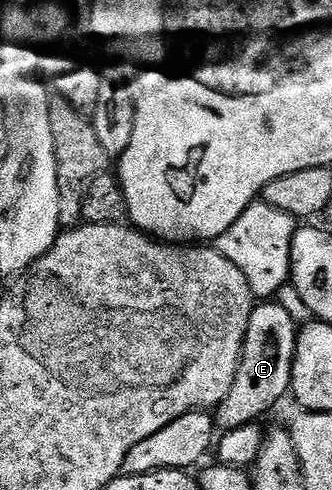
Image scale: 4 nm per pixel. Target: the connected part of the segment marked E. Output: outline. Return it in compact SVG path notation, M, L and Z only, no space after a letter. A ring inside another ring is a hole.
M267 300L251 311L233 388L213 414L215 425L220 431L236 430L258 423L262 414L269 413L283 397L288 397L297 325L295 326L294 316L277 303L275 300Z

